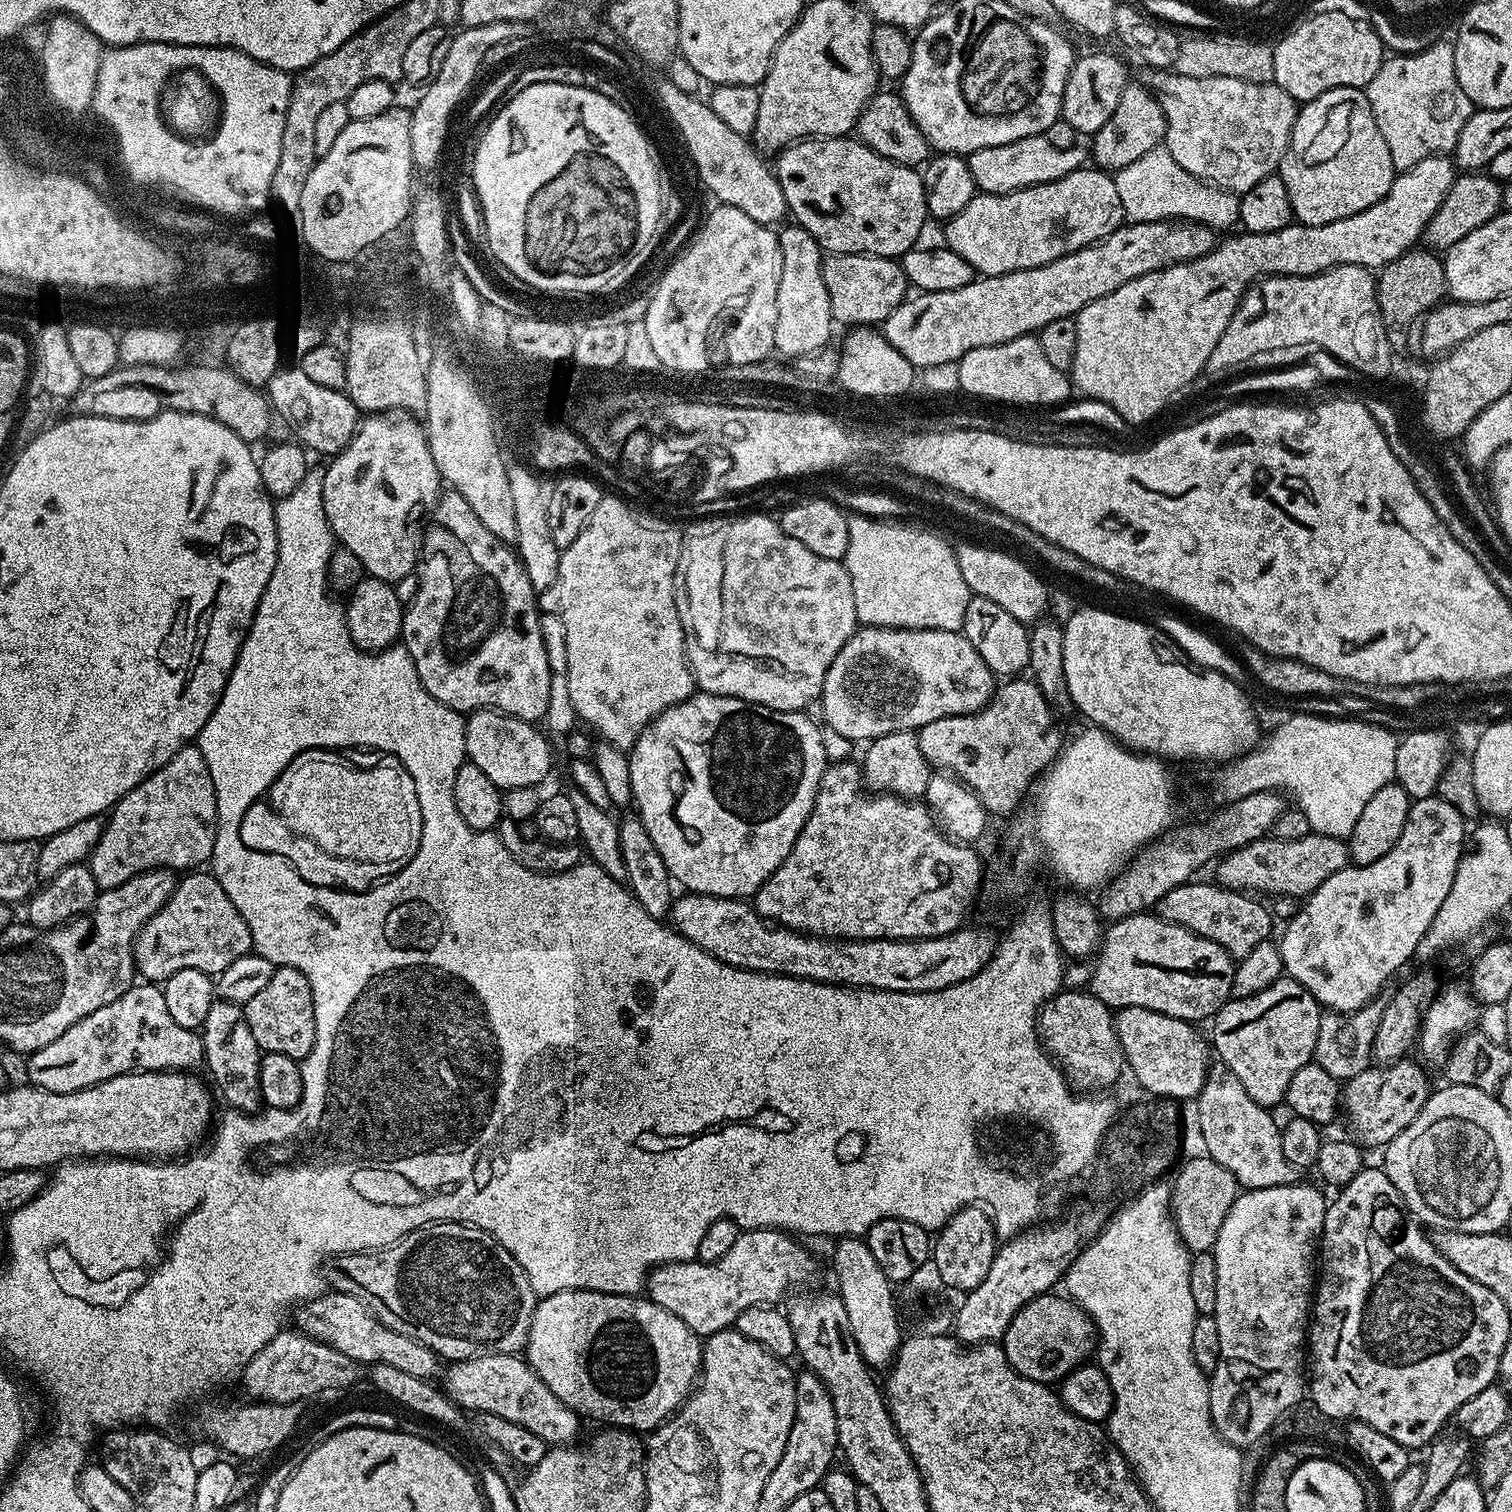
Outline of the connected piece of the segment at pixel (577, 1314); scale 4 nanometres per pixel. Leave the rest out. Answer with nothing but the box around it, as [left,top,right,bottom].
[526,1290,704,1434]

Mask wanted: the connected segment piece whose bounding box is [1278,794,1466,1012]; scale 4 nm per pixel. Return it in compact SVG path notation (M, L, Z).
M1436 794L1430 795L1426 799L1413 801L1411 810L1407 814L1406 824L1403 826L1402 835L1395 844L1394 849L1376 862L1349 866L1338 870L1338 874L1330 874L1330 878L1326 878L1326 882L1322 882L1322 886L1318 886L1318 890L1314 890L1301 903L1304 905L1301 908L1299 905L1291 913L1290 919L1287 921L1289 924L1284 928L1284 937L1279 937L1278 940L1285 973L1291 979L1299 982L1325 1009L1334 1012L1357 1012L1359 1008L1364 1008L1367 1004L1373 1003L1379 997L1376 995L1379 994L1382 986L1389 980L1390 976L1394 975L1410 958L1415 957L1418 942L1425 936L1430 923L1437 916L1439 907L1442 906L1443 899L1449 894L1450 886L1453 885L1454 874L1457 872L1457 863L1460 861L1463 846L1466 842L1466 828L1464 832L1464 825L1466 825L1466 820L1458 810Z

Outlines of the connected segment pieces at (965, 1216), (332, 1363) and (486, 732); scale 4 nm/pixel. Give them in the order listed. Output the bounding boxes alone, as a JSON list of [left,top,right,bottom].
[[930,1206,998,1294],[242,1330,358,1404],[464,708,554,790]]

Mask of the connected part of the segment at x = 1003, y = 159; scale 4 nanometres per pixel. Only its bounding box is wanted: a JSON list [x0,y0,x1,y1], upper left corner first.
[966,134,1086,196]

